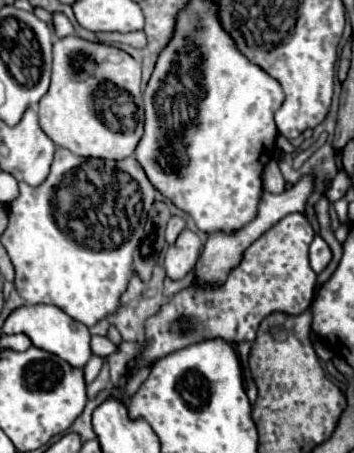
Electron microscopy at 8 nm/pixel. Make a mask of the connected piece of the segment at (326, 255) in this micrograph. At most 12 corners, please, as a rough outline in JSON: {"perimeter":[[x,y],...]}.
{"perimeter":[[315,235],[309,261],[315,273],[321,273],[333,259],[331,247]]}

